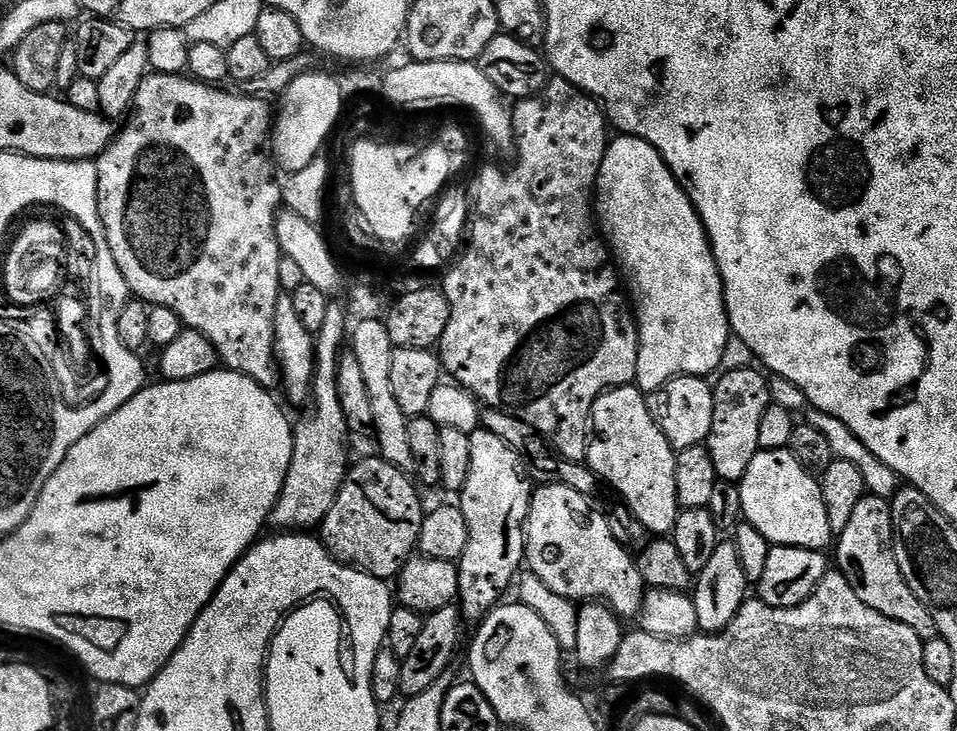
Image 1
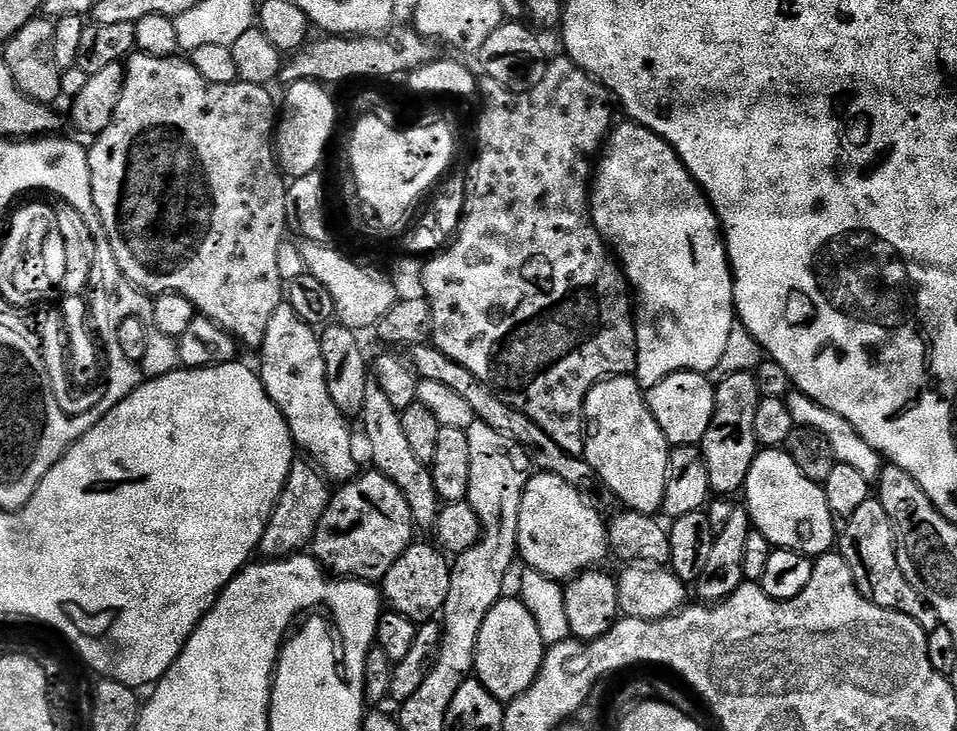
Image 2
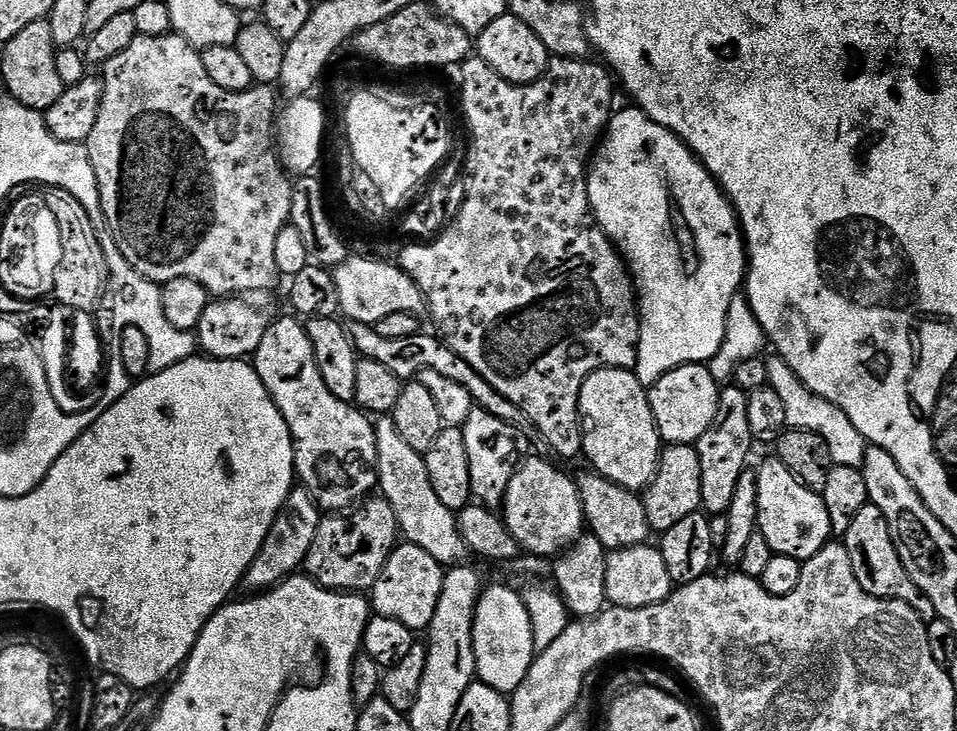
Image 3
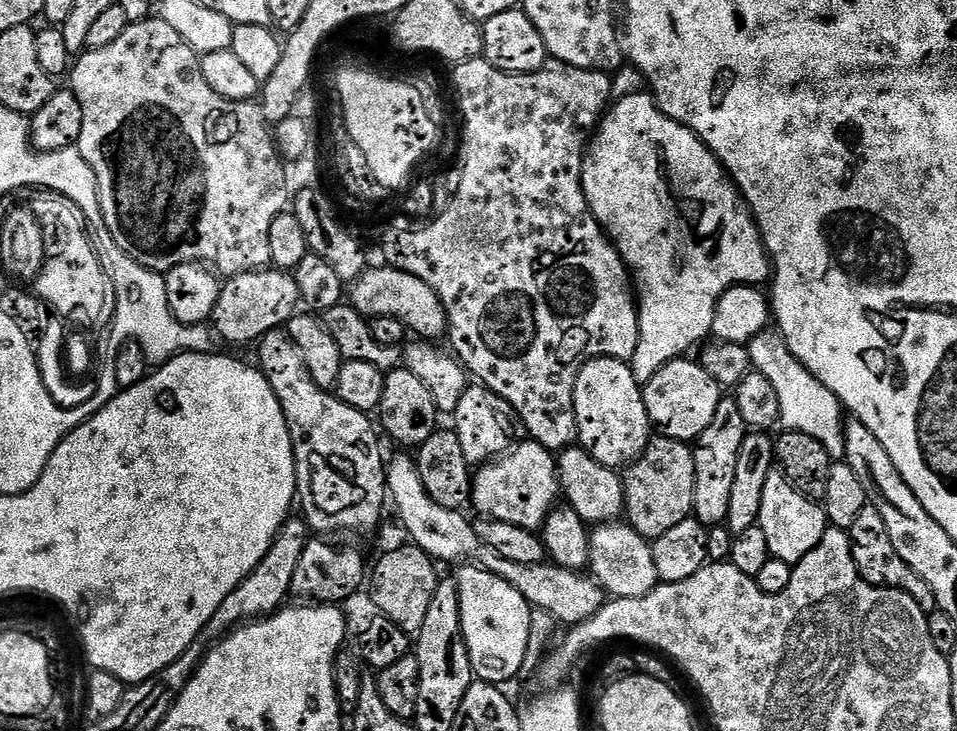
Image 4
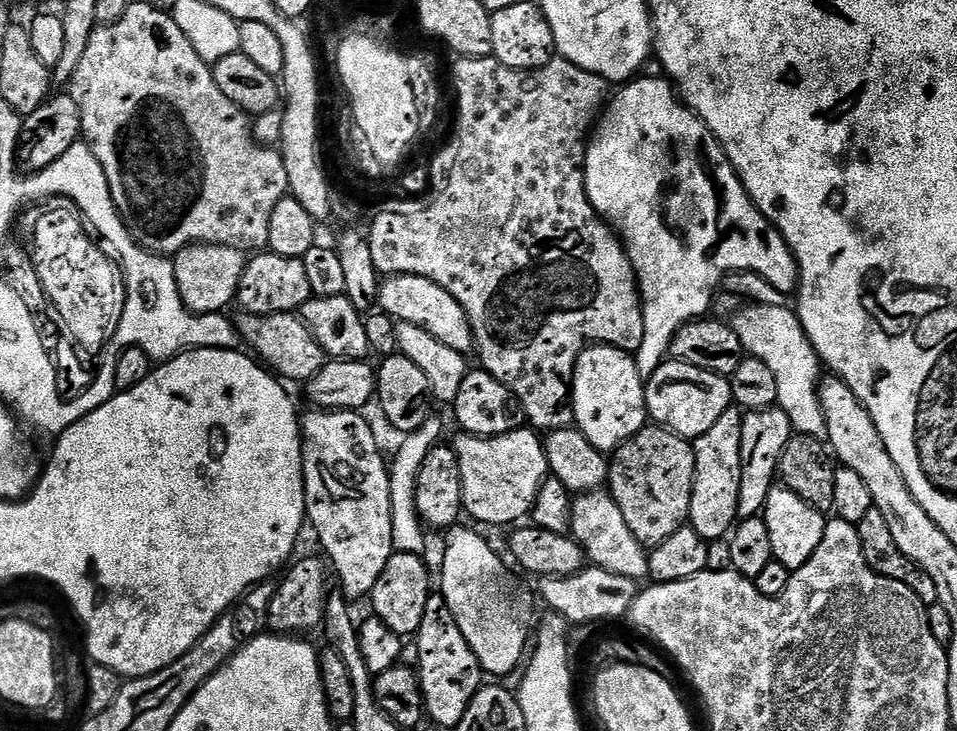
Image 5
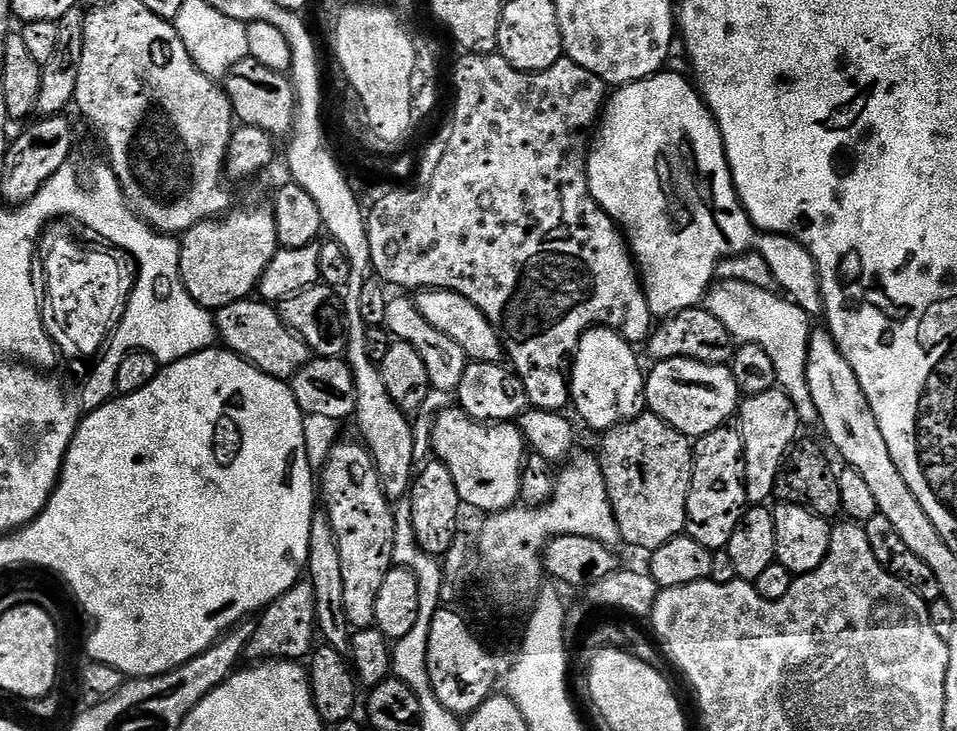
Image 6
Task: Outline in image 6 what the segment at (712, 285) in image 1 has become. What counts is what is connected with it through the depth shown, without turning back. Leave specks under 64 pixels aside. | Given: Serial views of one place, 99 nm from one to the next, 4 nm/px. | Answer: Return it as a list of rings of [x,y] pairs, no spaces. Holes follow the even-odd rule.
[[[661,70],[654,76],[648,76],[645,80],[633,80],[631,84],[617,87],[616,92],[607,97],[602,109],[602,115],[598,121],[598,127],[594,132],[594,139],[591,141],[588,150],[588,185],[592,191],[592,197],[598,202],[598,206],[614,221],[616,227],[620,229],[630,251],[633,261],[638,269],[640,283],[644,289],[644,297],[650,306],[653,317],[663,318],[672,316],[675,312],[681,312],[687,308],[695,308],[705,299],[706,293],[714,283],[717,275],[716,263],[724,260],[727,256],[740,256],[743,252],[748,252],[752,247],[756,247],[758,255],[764,259],[766,267],[772,271],[772,276],[785,288],[787,299],[792,300],[809,317],[816,318],[823,313],[824,300],[820,297],[820,279],[816,273],[816,263],[814,258],[805,250],[792,236],[778,236],[775,234],[758,234],[758,229],[748,217],[748,211],[740,203],[740,195],[736,192],[736,187],[732,181],[732,171],[728,165],[728,159],[724,153],[724,139],[720,133],[720,128],[716,125],[716,120],[712,116],[712,111],[704,102],[704,97],[700,95],[695,83],[687,75],[679,76],[676,72]]]

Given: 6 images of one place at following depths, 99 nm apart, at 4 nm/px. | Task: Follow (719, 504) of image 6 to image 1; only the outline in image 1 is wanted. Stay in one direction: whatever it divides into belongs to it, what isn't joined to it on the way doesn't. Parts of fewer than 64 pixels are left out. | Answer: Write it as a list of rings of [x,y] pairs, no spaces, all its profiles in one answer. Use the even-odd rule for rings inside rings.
[[[750,367],[726,372],[714,384],[714,422],[710,426],[706,447],[721,480],[739,482],[757,452],[761,451],[758,446],[758,425],[762,414],[766,414],[772,403],[772,395],[768,389],[769,377],[763,371],[756,371],[755,367]]]

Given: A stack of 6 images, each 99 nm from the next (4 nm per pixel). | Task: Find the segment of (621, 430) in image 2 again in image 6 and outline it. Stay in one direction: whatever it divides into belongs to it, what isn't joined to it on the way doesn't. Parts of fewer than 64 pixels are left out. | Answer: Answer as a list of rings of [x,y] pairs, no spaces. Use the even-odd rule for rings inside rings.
[[[597,326],[589,328],[580,335],[580,341],[574,353],[574,359],[570,364],[570,404],[576,412],[592,428],[597,428],[600,434],[608,429],[625,424],[627,420],[633,420],[639,416],[645,407],[644,382],[645,369],[640,369],[640,360],[636,357],[637,349],[629,344],[615,328]]]

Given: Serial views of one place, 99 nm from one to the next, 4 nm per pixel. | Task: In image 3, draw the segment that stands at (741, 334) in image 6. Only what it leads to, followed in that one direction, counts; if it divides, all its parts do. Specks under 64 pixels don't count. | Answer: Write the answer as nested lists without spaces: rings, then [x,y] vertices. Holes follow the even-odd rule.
[[[772,354],[767,357],[767,361],[767,387],[772,388],[774,394],[778,394],[778,398],[784,404],[788,428],[801,428],[818,434],[818,438],[822,438],[822,442],[826,442],[826,446],[830,446],[830,458],[833,465],[863,469],[867,445],[858,426],[854,426],[854,422],[850,422],[850,418],[846,418],[846,414],[841,408],[834,406],[834,402],[830,402],[804,387],[798,374],[794,374],[794,370],[790,370],[790,366],[783,358]]]

